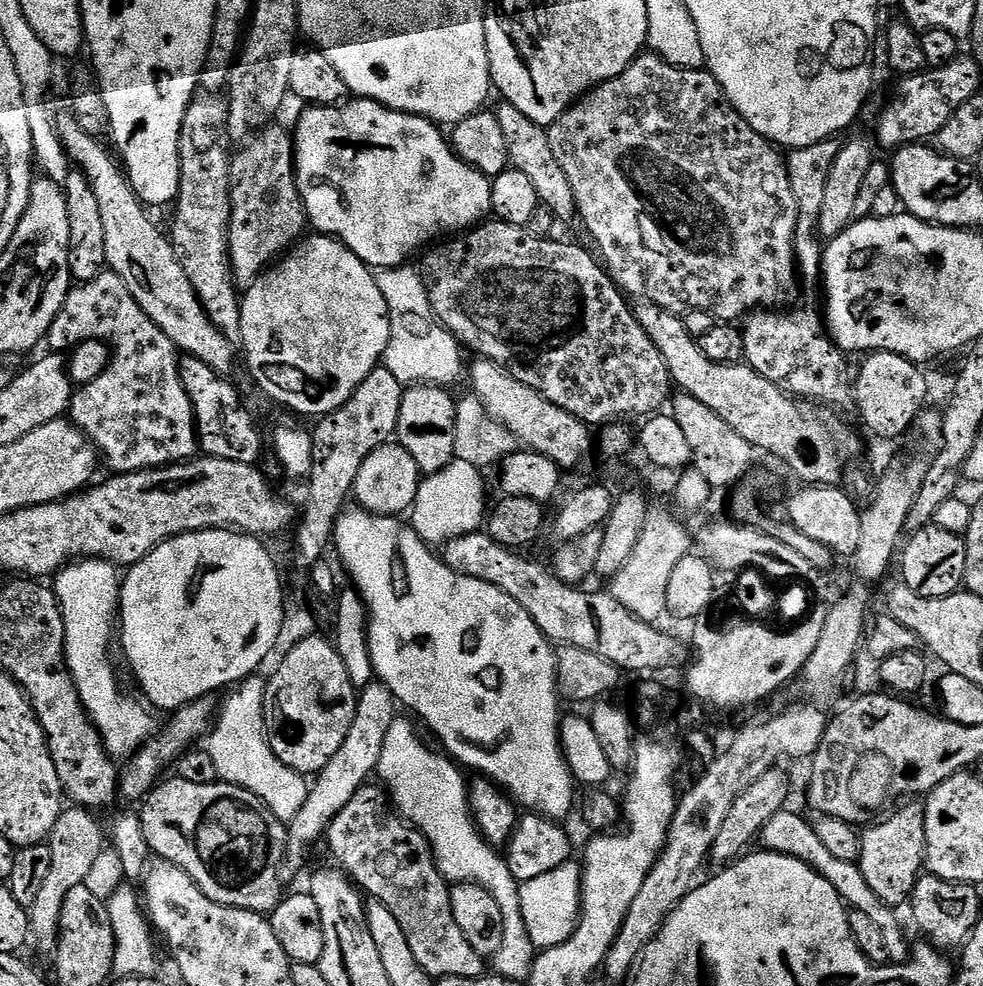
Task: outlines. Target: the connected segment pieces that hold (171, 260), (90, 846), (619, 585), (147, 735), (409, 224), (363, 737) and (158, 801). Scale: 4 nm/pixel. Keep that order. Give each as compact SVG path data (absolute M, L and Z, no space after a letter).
M75 115L60 116L60 135L67 159L80 164L83 173L98 198L102 210L102 226L106 230L107 267L117 272L129 285L134 286L137 302L144 313L162 329L168 338L176 343L181 353L193 360L201 360L206 366L221 374L236 364L238 352L215 322L208 316L208 309L200 301L186 270L184 261L178 255L171 239L160 233L160 228L147 216L145 205L130 187L127 175L114 159L113 153L95 140L89 129L79 125Z
M72 806L61 812L58 822L54 826L50 837L50 847L52 849L52 865L50 874L46 877L45 884L42 885L38 899L32 904L30 909L30 928L46 947L55 949L58 944L60 934L60 919L66 906L66 898L70 895L70 890L74 886L85 883L90 874L94 861L98 854L106 847L106 832L96 825L96 820L91 816L89 809L84 806Z
M649 511L648 521L642 530L642 538L638 538L634 554L630 554L626 566L622 566L622 570L611 577L612 597L622 602L622 606L626 606L630 614L642 618L642 622L660 622L663 616L669 615L666 592L673 571L677 569L678 562L689 556L693 548L693 537L684 529L684 524L678 517L671 516L668 512Z
M81 558L60 569L54 591L65 620L65 658L88 716L96 723L108 755L128 758L152 739L158 724L152 721L153 713L139 699L124 696L112 665L112 631L118 628L122 583L121 573L116 571L117 565L111 560Z
M352 98L339 106L308 106L303 110L300 121L294 128L295 141L295 177L301 202L304 203L307 223L321 236L335 236L340 243L345 244L362 263L373 270L398 268L411 261L411 256L419 248L427 249L433 242L447 237L449 234L460 234L473 226L479 225L492 212L492 180L484 176L478 169L472 168L461 160L452 149L449 137L442 133L441 125L433 124L424 116L415 116L409 112L399 112L380 104L377 100Z
M373 682L359 689L354 722L350 726L350 734L346 734L346 742L338 746L338 754L334 754L334 758L330 758L330 762L326 762L323 770L311 781L302 810L298 810L296 817L288 824L289 861L302 859L308 847L327 833L332 819L347 806L350 798L354 798L356 791L371 781L368 779L373 779L379 766L382 742L386 742L386 734L397 715L398 701L384 684Z
M179 778L167 780L157 784L148 793L142 804L144 809L139 809L138 812L149 849L159 859L182 866L194 878L194 882L200 887L202 894L206 894L206 898L222 906L245 908L251 912L264 914L264 900L260 900L260 888L252 888L252 892L248 892L248 900L232 900L232 892L220 892L220 884L216 884L216 880L212 880L212 876L204 872L204 864L196 860L196 844L192 844L192 832L196 832L196 820L200 820L200 812L210 810L212 800L220 800L220 796L228 796L228 800L244 800L244 796L248 796L248 804L252 804L252 814L263 813L264 803L250 790L237 784L217 782L210 786L198 786L194 782L186 782Z

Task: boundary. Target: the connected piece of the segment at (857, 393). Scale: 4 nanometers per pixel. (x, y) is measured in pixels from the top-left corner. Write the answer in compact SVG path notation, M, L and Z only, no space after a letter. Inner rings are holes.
M874 352L865 360L868 361L860 368L860 378L854 382L854 398L860 402L860 412L872 434L891 442L921 419L924 404L929 403L926 372L917 361L907 360L897 352Z

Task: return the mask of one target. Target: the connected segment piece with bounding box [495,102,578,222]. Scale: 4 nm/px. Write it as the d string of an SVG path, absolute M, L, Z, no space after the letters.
M501 103L501 108L495 109L498 122L502 125L502 134L506 137L506 150L508 151L509 165L515 171L526 174L534 190L540 196L543 207L548 208L556 215L557 221L576 220L576 198L570 186L570 178L566 178L566 170L562 170L558 158L554 158L554 150L550 146L548 129L538 126L538 122L530 122L522 110L513 104Z

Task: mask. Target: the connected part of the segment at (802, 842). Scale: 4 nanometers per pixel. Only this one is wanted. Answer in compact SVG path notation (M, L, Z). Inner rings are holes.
M791 810L774 814L774 818L770 818L770 822L766 822L766 826L761 830L758 840L759 843L764 843L761 845L769 851L781 852L786 856L797 856L800 860L807 861L840 891L841 900L847 902L853 909L868 912L876 919L878 926L882 926L882 934L886 934L889 957L900 962L909 959L910 944L908 948L908 940L904 937L903 930L896 925L895 918L888 913L891 911L868 887L868 882L860 869L859 863L854 860L834 858L834 854L826 847L826 842L822 842L822 838L818 838L818 834L813 830L809 817L799 816L798 813L791 812Z

